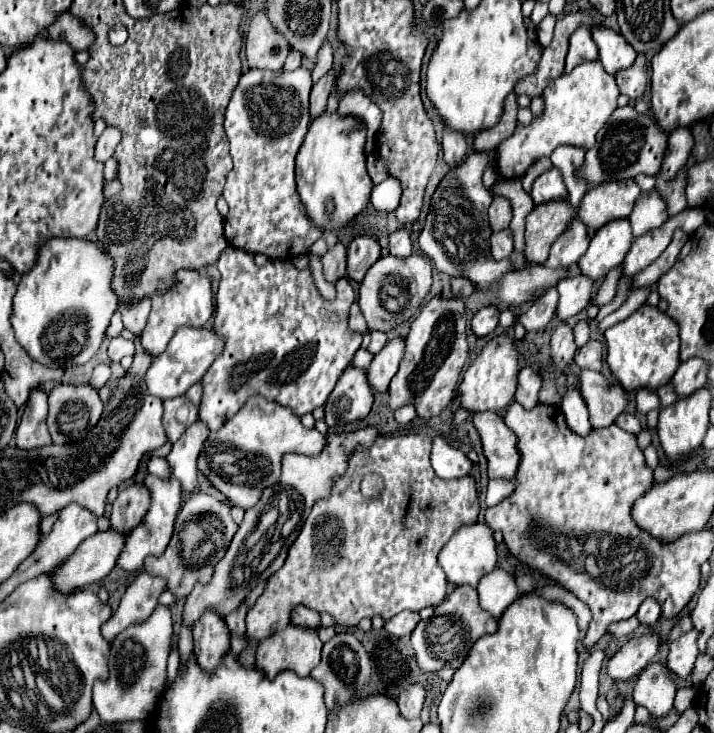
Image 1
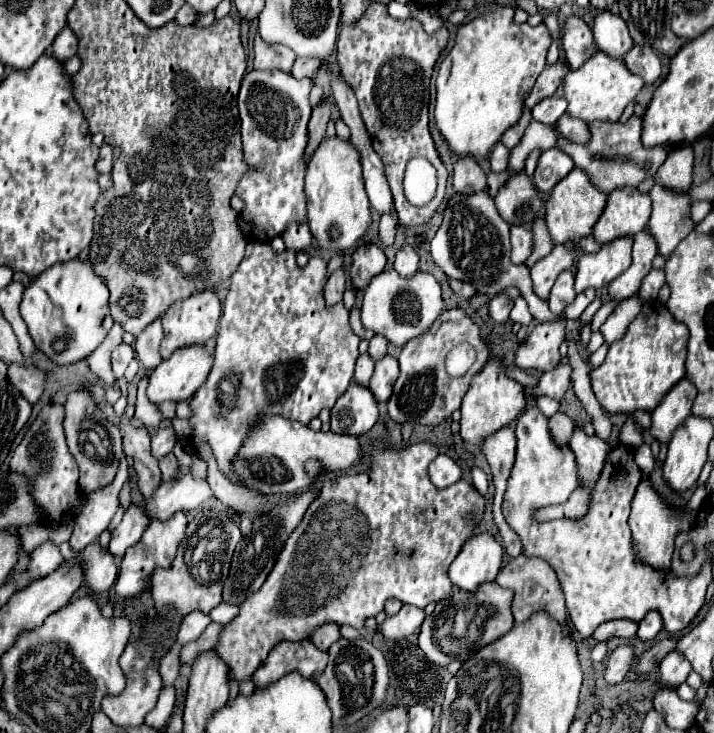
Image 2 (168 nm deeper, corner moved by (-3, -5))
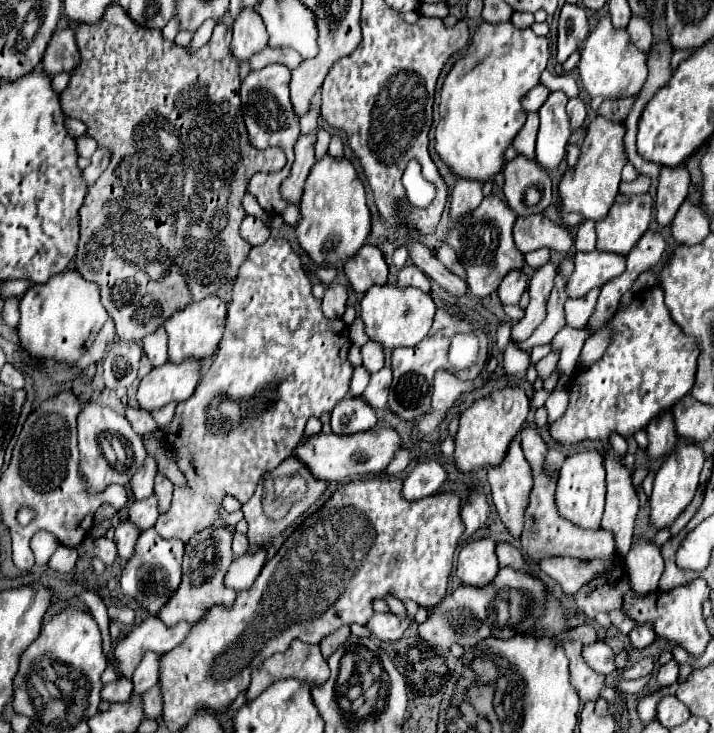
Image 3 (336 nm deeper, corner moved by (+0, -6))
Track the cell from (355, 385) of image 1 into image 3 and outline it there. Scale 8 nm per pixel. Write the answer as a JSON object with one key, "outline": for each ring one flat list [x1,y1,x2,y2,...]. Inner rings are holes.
{"outline":[[346,397,332,409,332,431,338,435,370,431,374,425,376,413,364,397]]}

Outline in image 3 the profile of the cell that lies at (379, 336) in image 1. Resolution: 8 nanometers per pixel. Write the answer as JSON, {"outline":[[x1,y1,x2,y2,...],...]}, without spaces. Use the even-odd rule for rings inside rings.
{"outline":[[368,341,364,347,362,347,362,357,364,357,364,367,374,373,374,371,380,371,384,367,384,355,382,355,382,345,376,343,376,341]]}

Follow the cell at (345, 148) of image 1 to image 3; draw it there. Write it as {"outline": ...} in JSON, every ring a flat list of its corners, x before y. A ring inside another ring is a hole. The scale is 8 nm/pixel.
{"outline":[[324,155,320,161,316,161,306,179,300,213,302,219,296,227,298,243,314,263,330,267,338,261,346,261,350,255,356,255,370,235,370,211,366,205,364,185,358,179,352,161,330,155]]}

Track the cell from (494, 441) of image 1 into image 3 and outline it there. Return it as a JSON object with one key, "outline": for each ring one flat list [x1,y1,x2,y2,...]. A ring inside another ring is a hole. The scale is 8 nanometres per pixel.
{"outline":[[514,439,502,459,502,463,498,465,492,465,488,471,488,483,492,487,492,501,494,501,494,507,498,511,498,517,500,521,504,523,504,527,508,529,508,533,518,539,520,533,522,533,522,511,526,507,526,497,530,493,530,487,532,487,532,475,530,475,530,467,526,465,526,459,522,455,522,449,520,449,520,443]]}

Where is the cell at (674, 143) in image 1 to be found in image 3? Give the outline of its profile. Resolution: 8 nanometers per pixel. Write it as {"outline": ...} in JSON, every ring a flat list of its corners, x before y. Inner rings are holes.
{"outline":[[684,165,660,167,660,183,656,197,656,221,660,225,670,225,678,207,688,195,690,175]]}

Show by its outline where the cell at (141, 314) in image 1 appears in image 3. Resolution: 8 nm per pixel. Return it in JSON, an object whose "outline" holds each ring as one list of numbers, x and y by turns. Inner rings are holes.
{"outline":[[158,327,154,333,150,333,142,339,142,351,154,367,160,367,168,361,166,343,168,343,168,335,166,335,164,327]]}

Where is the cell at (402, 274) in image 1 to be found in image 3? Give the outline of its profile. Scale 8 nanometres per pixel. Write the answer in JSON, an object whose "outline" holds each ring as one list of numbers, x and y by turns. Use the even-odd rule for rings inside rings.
{"outline":[[374,285,366,291,362,303,362,321,366,325,366,335,372,341,378,341,382,347,396,349,396,347,410,347,420,343,432,325,434,319,434,301,428,293,422,293,412,287,398,287,398,285]]}

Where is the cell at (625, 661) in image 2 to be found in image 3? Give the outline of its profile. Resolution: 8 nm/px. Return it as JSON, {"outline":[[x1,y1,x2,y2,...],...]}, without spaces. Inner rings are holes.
{"outline":[[596,641,592,645,584,645,582,649,582,657,584,661,598,673,602,675,610,675,612,671,616,671,614,665,614,653,612,649,604,643,604,641]]}

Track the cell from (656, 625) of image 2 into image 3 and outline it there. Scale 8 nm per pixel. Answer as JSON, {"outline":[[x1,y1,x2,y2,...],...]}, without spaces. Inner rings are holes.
{"outline":[[640,623,640,625,636,625,636,627,628,633,628,637,630,637,630,643,632,643,636,649,644,649,644,647,648,647,648,645,656,639,654,629,652,629,650,623]]}

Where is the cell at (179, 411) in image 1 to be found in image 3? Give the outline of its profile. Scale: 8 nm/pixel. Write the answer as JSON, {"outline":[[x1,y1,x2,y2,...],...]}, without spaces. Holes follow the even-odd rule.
{"outline":[[146,455,142,467,134,473,134,477,130,479,130,487,136,499,146,499,152,495,154,491,154,477,158,471,158,461,152,455]]}

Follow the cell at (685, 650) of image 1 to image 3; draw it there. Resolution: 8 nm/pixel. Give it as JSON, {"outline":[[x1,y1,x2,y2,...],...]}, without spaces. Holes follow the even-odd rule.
{"outline":[[670,659,668,663,664,663,658,671,658,683,662,687,670,687,678,681,678,673,680,673,680,665,676,659]]}

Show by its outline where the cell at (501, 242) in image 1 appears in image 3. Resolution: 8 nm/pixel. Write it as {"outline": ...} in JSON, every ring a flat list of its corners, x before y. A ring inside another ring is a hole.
{"outline":[[540,213,516,219,514,243,520,253,530,253,540,247,556,249,558,253,568,253,572,249,570,233]]}

